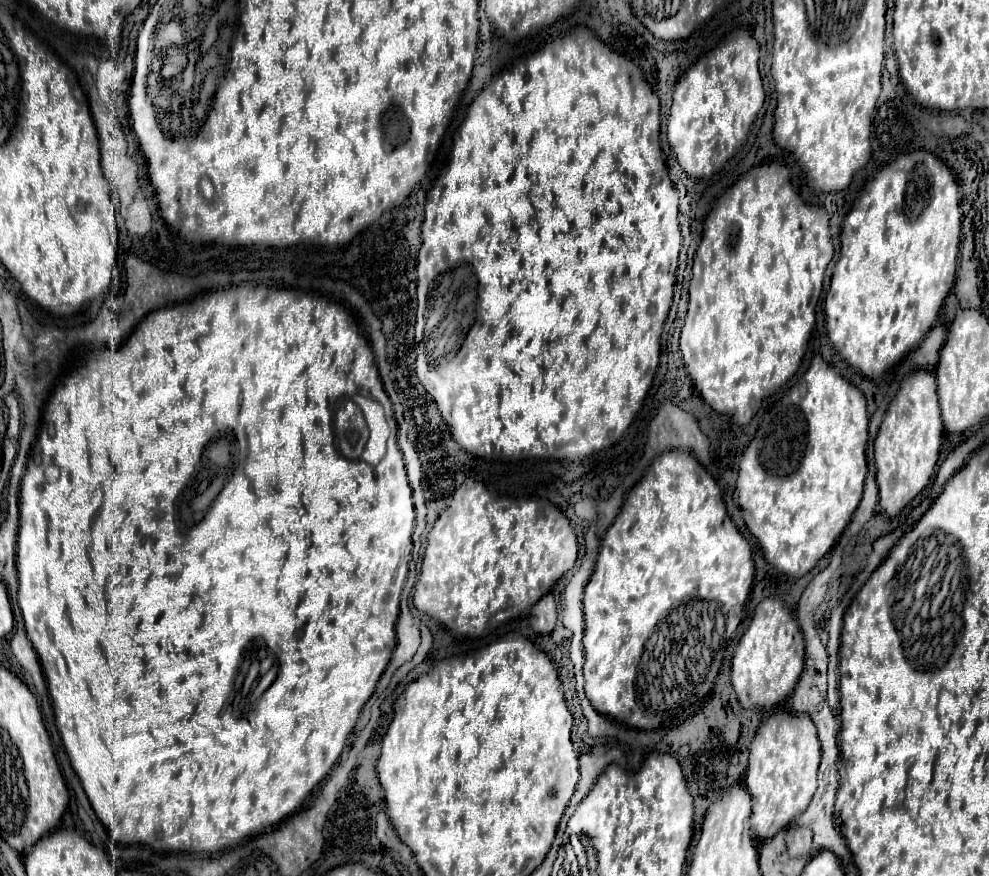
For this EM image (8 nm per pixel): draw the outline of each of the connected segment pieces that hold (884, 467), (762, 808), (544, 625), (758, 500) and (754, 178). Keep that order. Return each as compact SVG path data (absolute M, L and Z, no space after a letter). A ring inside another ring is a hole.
M919 370L903 380L897 396L891 400L883 416L879 434L875 438L875 480L879 488L879 510L887 518L897 518L899 512L929 486L939 460L941 444L943 422L935 374L929 370Z
M775 712L761 722L757 736L749 746L749 766L745 772L745 788L753 800L749 822L757 840L771 840L777 832L787 830L809 806L809 800L817 790L819 758L819 740L809 716Z
M551 594L543 596L529 614L529 622L535 634L551 634L557 622L557 608L555 608L555 598Z
M815 358L811 368L799 378L799 382L787 392L785 398L781 398L761 420L761 426L753 438L753 442L749 444L749 448L743 454L741 466L739 466L739 480L737 480L737 502L743 510L743 520L747 524L747 528L751 530L751 534L761 542L763 548L763 556L765 560L775 566L777 570L789 574L789 576L805 576L809 570L815 568L815 564L835 546L835 542L839 540L839 536L843 534L843 530L847 528L847 524L851 522L853 512L857 510L861 498L863 498L863 484L867 478L867 458L865 458L865 448L867 448L867 404L865 404L865 396L861 394L859 388L855 388L853 384L849 384L845 378L841 378L833 368L829 368L821 358Z
M763 164L753 168L749 174L745 174L741 180L737 180L715 204L715 208L707 214L705 218L705 232L703 240L695 252L693 258L693 278L691 278L691 288L689 288L689 310L685 316L685 324L681 330L681 354L683 362L687 368L687 374L691 376L695 388L703 396L703 400L719 414L727 414L737 426L747 426L751 418L757 414L761 408L761 402L769 398L777 388L787 384L793 374L799 370L801 360L805 356L813 324L815 324L815 308L819 302L819 296L823 292L823 276L833 258L833 244L831 244L831 234L829 234L829 218L827 212L821 206L807 206L799 198L797 190L789 182L789 170L779 164Z

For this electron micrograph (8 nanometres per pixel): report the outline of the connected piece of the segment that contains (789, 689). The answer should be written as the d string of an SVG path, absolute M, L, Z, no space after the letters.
M777 598L763 600L757 606L757 612L743 638L739 640L733 656L731 682L741 706L755 710L771 710L785 702L797 686L797 680L803 672L803 662L803 636L797 628L793 610L789 610Z

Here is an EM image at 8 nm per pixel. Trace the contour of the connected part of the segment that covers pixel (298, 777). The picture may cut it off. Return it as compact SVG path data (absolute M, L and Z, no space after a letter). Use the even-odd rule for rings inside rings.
M241 284L241 286L231 286L229 290L219 290L213 294L205 294L199 296L191 302L182 302L171 305L157 312L151 312L141 324L139 328L126 338L123 346L117 348L115 352L111 350L91 351L85 360L79 364L79 368L75 368L73 376L69 376L63 386L53 394L53 398L47 404L45 416L38 434L36 443L39 443L39 458L41 462L33 462L33 466L27 466L27 472L23 476L21 482L21 492L19 492L19 512L21 512L21 520L19 520L19 538L17 538L17 572L19 572L19 608L25 620L25 630L27 636L41 660L43 672L45 672L45 680L47 680L47 688L49 688L49 698L51 698L51 706L53 706L53 714L55 714L55 724L57 730L61 734L61 740L65 744L67 756L71 760L73 770L77 772L83 790L91 802L91 808L95 810L97 818L103 820L105 828L107 828L111 838L117 840L117 844L125 844L125 846L133 846L133 844L145 844L151 846L157 852L177 852L177 854L197 854L200 856L217 855L223 850L235 848L237 844L255 838L259 834L269 832L273 826L277 826L281 820L285 820L287 816L291 816L293 812L297 812L305 798L311 794L311 790L331 772L333 764L337 762L337 758L341 756L345 742L351 734L351 730L355 728L355 722L359 718L359 712L363 710L365 702L371 698L371 694L375 692L377 680L381 678L381 674L385 672L385 668L389 666L393 648L397 646L397 634L395 634L395 626L397 626L397 616L399 616L399 596L403 590L403 584L407 580L407 572L409 572L409 562L411 562L411 534L413 534L413 522L415 522L415 510L413 510L413 500L411 500L411 486L407 482L407 474L405 474L405 466L403 466L403 456L397 448L397 422L393 416L393 408L391 404L383 404L385 408L385 416L387 422L391 426L391 436L389 436L389 444L387 444L387 456L381 458L381 462L373 468L369 468L369 464L363 464L361 460L349 460L345 456L341 456L341 452L337 450L337 446L333 444L335 436L333 436L333 414L339 408L339 402L343 398L351 398L355 394L359 394L359 388L363 386L363 382L367 378L371 378L371 374L377 372L375 366L375 358L371 352L371 346L365 338L365 334L361 332L359 324L355 322L355 318L339 304L329 302L327 297L316 292L297 292L297 290L281 290L281 288L267 288L267 286L249 286L249 284ZM223 434L233 434L235 436L235 444L237 444L237 452L235 452L235 468L233 468L233 476L227 482L227 486L219 492L219 496L213 500L211 508L203 514L191 514L191 512L181 512L179 510L179 500L185 492L187 482L193 476L193 470L197 466L197 462L201 460L205 448L221 438ZM47 466L55 466L59 470L57 480L47 480L45 476L45 468ZM241 700L249 702L249 708L243 710L241 714Z

